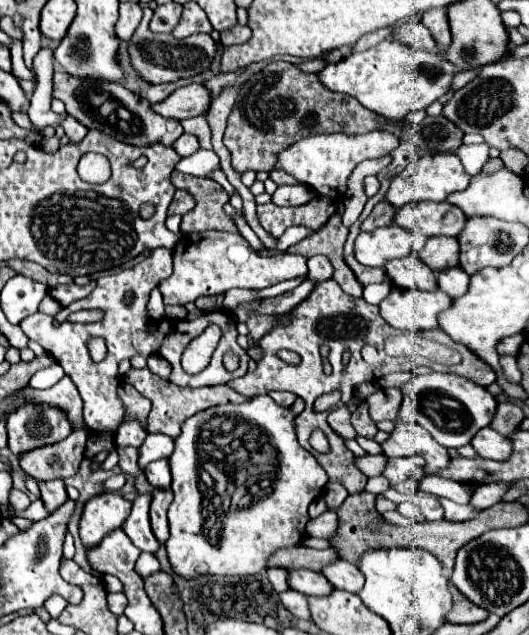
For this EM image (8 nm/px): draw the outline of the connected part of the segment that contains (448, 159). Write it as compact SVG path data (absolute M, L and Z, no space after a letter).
M436 153L424 155L416 163L408 165L400 175L396 175L390 183L386 199L396 207L404 207L410 201L446 201L446 197L454 191L464 191L470 183L470 175L466 173L462 161L456 153Z

